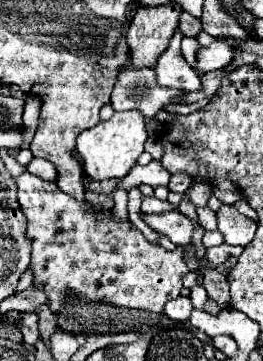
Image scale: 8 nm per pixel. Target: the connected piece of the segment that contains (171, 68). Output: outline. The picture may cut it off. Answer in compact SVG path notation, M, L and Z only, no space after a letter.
M177 29L167 51L159 55L157 65L155 65L157 83L161 87L177 87L183 91L197 91L197 89L201 89L201 79L189 67L185 57L181 55L181 39L183 39L183 33L181 33L181 29Z

